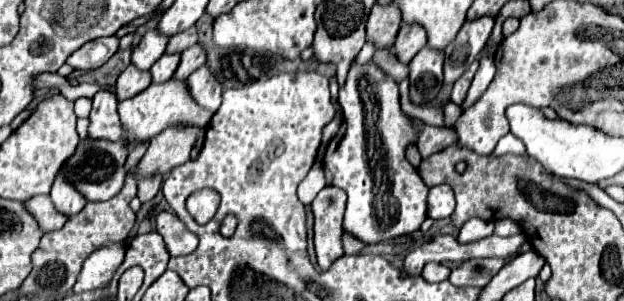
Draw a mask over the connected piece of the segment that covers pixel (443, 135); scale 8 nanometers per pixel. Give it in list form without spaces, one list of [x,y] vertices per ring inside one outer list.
[[[413,120],[413,122],[417,126],[417,130],[419,130],[417,148],[419,148],[423,158],[447,148],[451,142],[457,140],[457,134],[455,134],[453,128],[435,128],[435,126],[423,124],[421,120]]]

